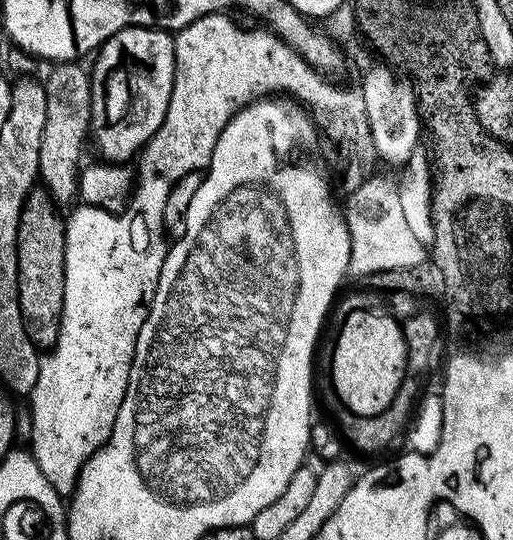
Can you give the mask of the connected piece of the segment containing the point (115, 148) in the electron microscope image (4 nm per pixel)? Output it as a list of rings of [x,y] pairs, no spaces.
[[[131,25],[129,29],[119,29],[110,39],[106,39],[94,60],[96,66],[90,69],[90,137],[93,142],[96,140],[105,162],[124,163],[139,154],[154,131],[162,127],[162,119],[166,119],[176,74],[176,43],[171,32]]]

